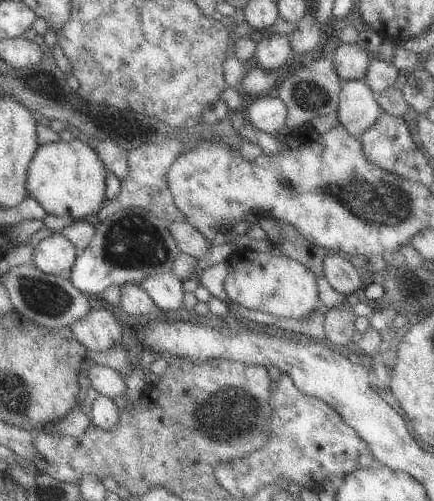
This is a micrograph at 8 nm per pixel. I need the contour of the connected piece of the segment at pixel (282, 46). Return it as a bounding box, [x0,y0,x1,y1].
[254,35,292,71]

